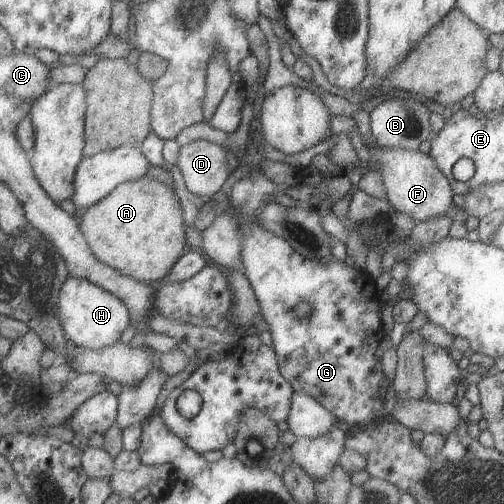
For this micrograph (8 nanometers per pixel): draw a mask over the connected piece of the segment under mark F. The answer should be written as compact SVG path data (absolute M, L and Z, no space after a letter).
M376 143L370 148L371 160L379 162L378 172L383 178L388 204L395 211L409 216L415 223L449 216L465 222L468 214L464 209L458 209L452 202L454 192L436 162L420 151L401 150L401 148L379 148Z

